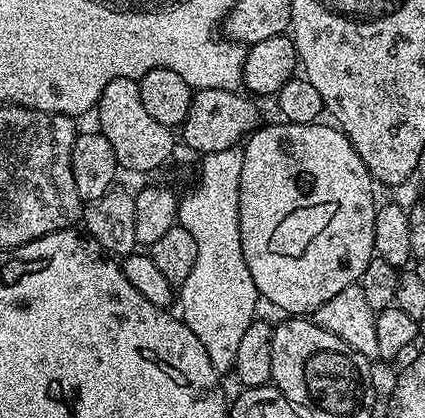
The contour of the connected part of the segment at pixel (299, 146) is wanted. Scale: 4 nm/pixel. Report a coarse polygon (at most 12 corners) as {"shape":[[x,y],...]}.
{"shape":[[338,126],[246,136],[245,265],[307,317],[375,255],[377,198]]}

